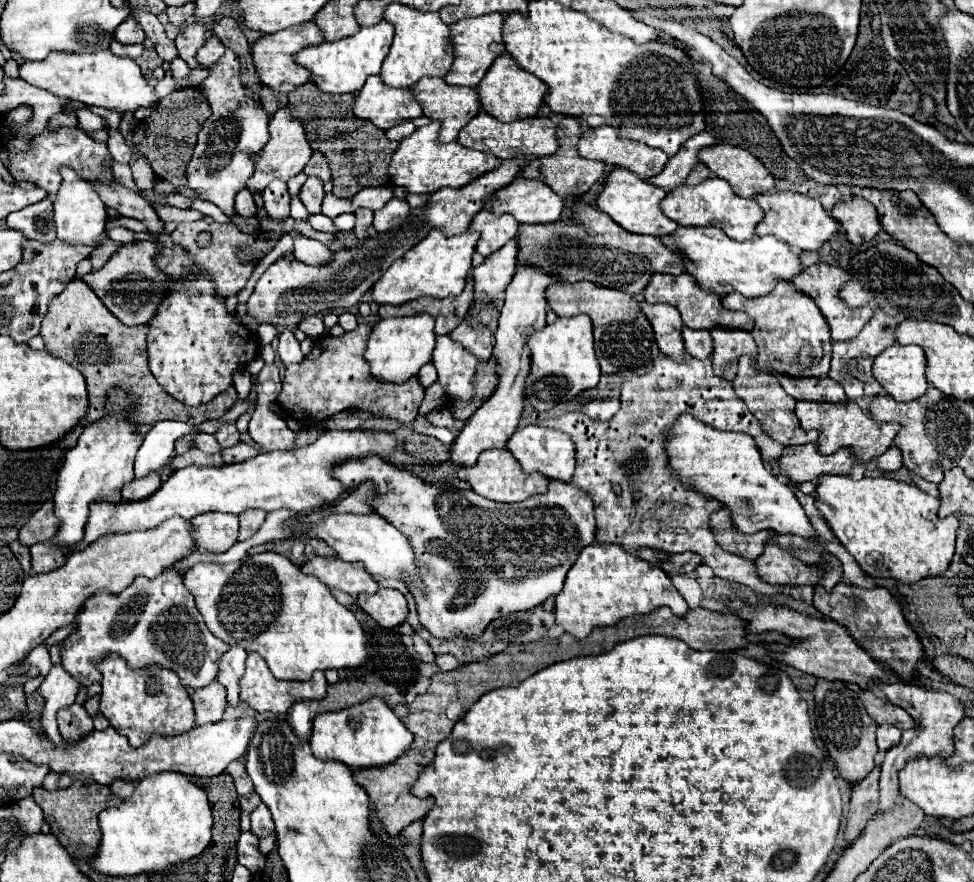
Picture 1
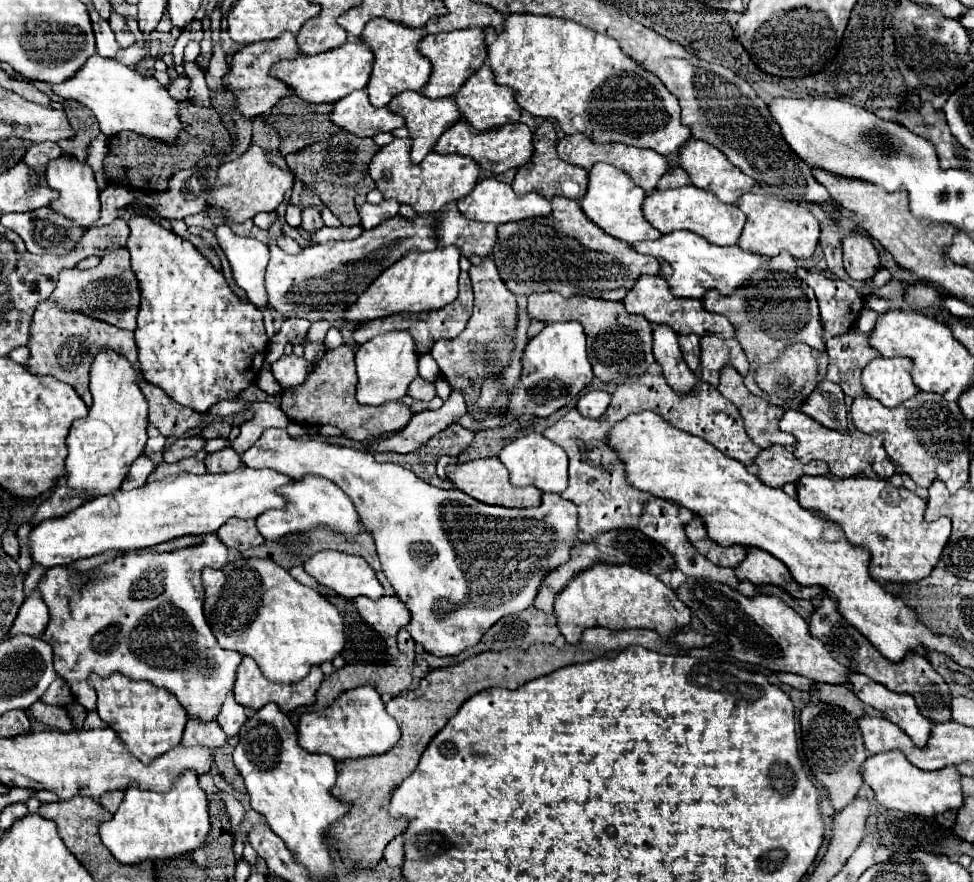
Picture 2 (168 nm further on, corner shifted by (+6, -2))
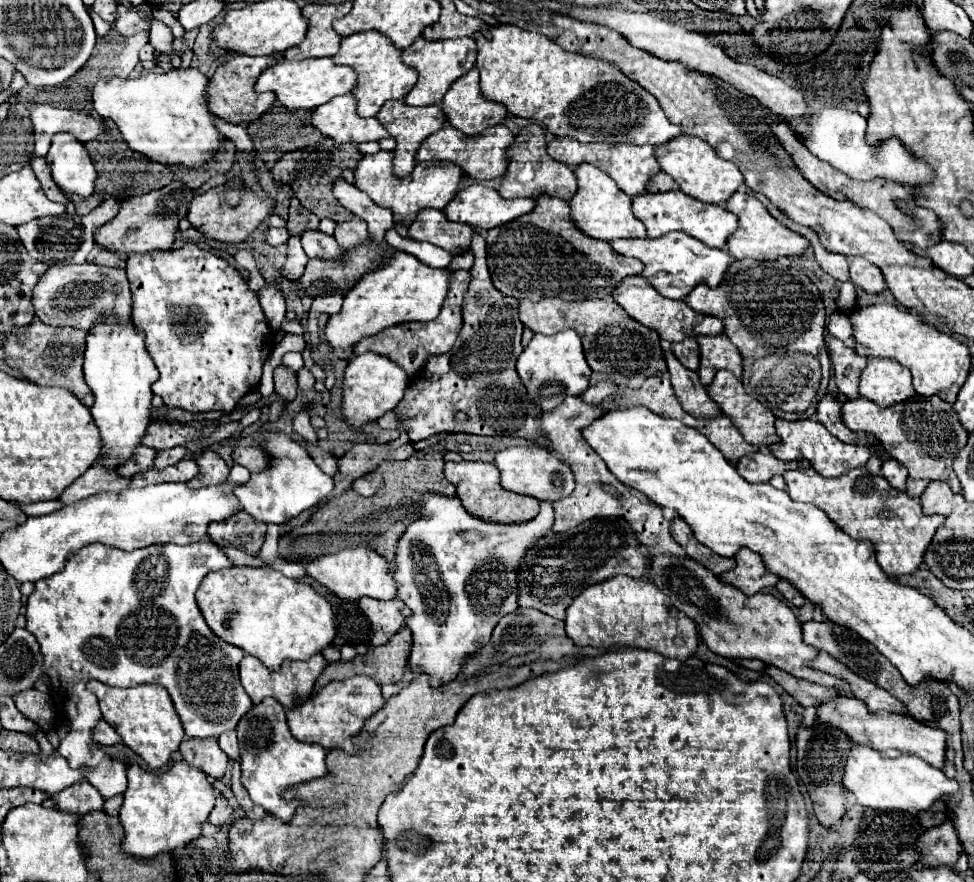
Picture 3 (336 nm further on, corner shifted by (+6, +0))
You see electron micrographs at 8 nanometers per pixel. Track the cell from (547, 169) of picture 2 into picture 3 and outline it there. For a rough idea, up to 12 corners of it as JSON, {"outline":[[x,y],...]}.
{"outline":[[542,126],[510,144],[498,194],[566,202],[574,172],[548,156]]}

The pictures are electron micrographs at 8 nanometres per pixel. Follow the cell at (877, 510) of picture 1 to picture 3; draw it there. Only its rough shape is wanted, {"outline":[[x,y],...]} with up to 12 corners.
{"outline":[[784,472],[792,500],[870,540],[892,578],[922,564],[944,516],[884,476]]}

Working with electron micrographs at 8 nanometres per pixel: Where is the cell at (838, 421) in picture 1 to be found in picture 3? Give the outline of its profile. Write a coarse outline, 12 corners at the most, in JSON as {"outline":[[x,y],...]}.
{"outline":[[776,420],[778,460],[808,460],[836,478],[870,458],[818,420]]}

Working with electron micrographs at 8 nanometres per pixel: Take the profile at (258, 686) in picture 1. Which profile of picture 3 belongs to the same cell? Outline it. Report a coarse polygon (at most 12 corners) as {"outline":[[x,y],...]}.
{"outline":[[318,652],[284,660],[278,672],[256,656],[240,662],[240,682],[254,704],[276,698],[294,706],[294,692],[308,698],[326,666]]}

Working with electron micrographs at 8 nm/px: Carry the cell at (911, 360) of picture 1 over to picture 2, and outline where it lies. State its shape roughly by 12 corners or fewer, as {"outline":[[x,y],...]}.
{"outline":[[878,356],[862,386],[894,408],[920,392],[910,358]]}

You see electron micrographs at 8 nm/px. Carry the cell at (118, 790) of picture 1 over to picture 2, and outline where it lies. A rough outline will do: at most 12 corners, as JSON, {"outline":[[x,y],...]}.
{"outline":[[110,792],[100,798],[114,814],[122,804],[124,792]]}

